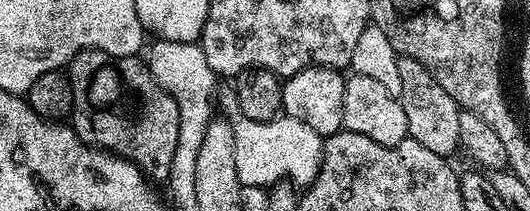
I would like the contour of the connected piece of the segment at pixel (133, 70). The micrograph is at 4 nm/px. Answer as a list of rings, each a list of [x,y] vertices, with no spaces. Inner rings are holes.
[[[80,50],[68,63],[66,73],[72,85],[70,125],[86,145],[90,146],[90,140],[100,140],[100,146],[106,142],[107,151],[134,163],[149,179],[167,179],[170,160],[174,160],[174,144],[178,142],[178,106],[174,104],[170,92],[166,92],[156,83],[147,65],[139,57],[115,58],[114,74],[106,76],[106,60],[104,60],[106,55],[106,52],[96,50],[94,58],[92,50]],[[118,90],[120,90],[120,122],[116,116],[102,112],[102,108],[110,102],[114,94],[118,94]]]

